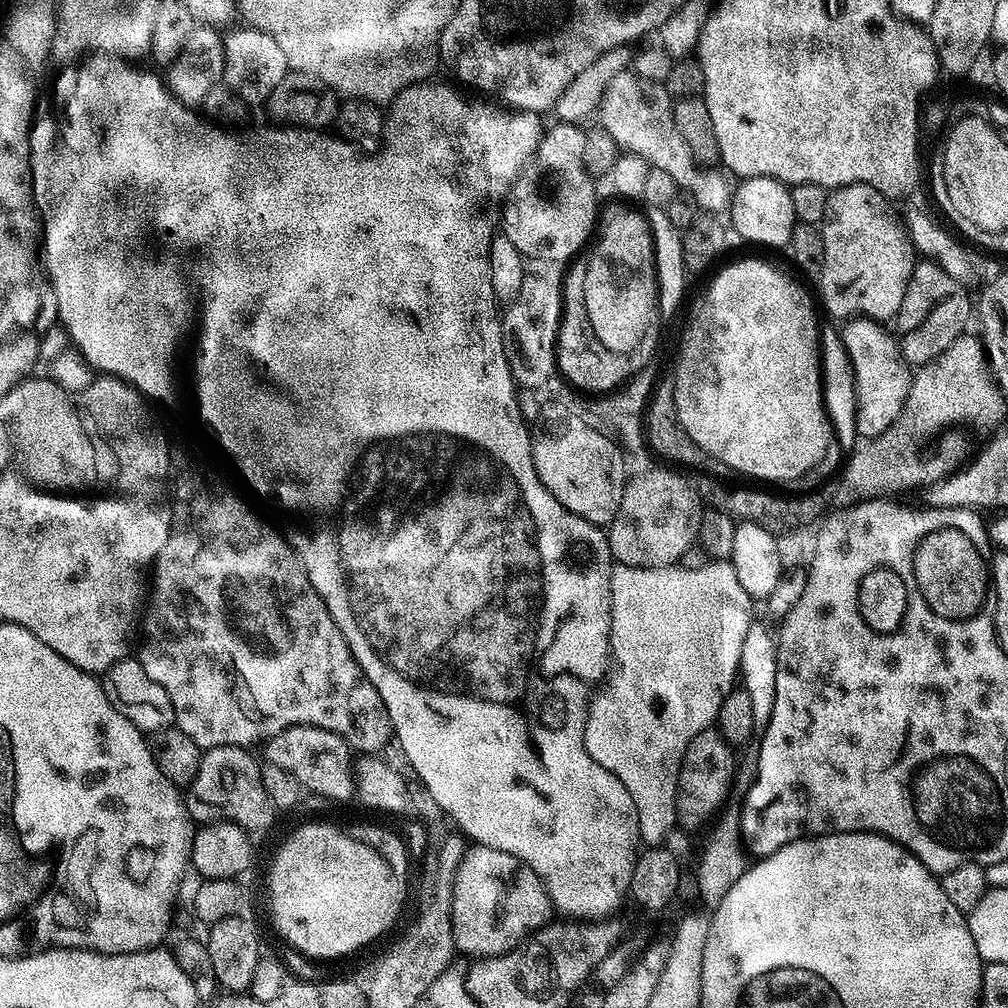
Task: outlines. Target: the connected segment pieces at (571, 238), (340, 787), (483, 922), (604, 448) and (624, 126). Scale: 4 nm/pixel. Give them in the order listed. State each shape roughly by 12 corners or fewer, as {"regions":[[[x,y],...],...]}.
{"regions":[[[563,122],[502,205],[529,261],[571,261],[597,227],[583,127]],[[294,724],[262,749],[300,785],[348,795],[344,744]],[[472,846],[452,887],[455,949],[512,952],[553,919],[518,858]],[[543,405],[542,486],[591,524],[618,514],[624,454],[579,411]],[[629,70],[600,96],[621,153],[674,178],[708,214],[733,189],[690,154],[664,84]]]}

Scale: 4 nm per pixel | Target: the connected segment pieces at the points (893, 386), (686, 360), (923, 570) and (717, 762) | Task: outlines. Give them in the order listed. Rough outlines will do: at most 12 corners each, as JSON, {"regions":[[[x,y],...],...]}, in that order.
{"regions":[[[878,320],[839,329],[856,375],[856,434],[882,435],[912,385]],[[772,264],[712,280],[674,402],[753,481],[834,442],[812,300]],[[935,527],[914,550],[925,598],[972,584],[990,596],[990,564],[963,529]],[[716,730],[688,744],[676,819],[700,828],[734,784],[728,741]]]}

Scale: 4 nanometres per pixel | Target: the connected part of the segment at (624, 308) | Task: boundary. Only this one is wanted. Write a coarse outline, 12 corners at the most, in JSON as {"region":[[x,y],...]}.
{"region":[[620,212],[587,257],[586,314],[628,354],[658,316],[644,214]]}

